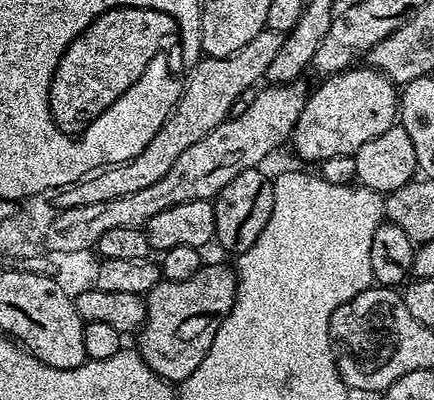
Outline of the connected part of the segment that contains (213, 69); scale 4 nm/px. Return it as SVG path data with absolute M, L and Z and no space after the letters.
M261 31L236 53L228 57L211 59L203 57L196 66L189 68L190 76L186 79L186 88L181 88L178 102L174 104L170 116L160 125L160 129L148 141L148 145L140 153L136 153L123 163L111 162L96 171L90 171L84 178L78 179L70 186L61 188L52 202L56 208L79 207L80 205L100 205L100 201L112 201L116 197L128 197L128 193L136 193L140 189L160 181L176 157L196 145L200 137L208 137L216 125L230 118L230 110L244 89L263 82L268 65L272 65L272 57L276 57L276 49L280 49L284 35L280 31Z

